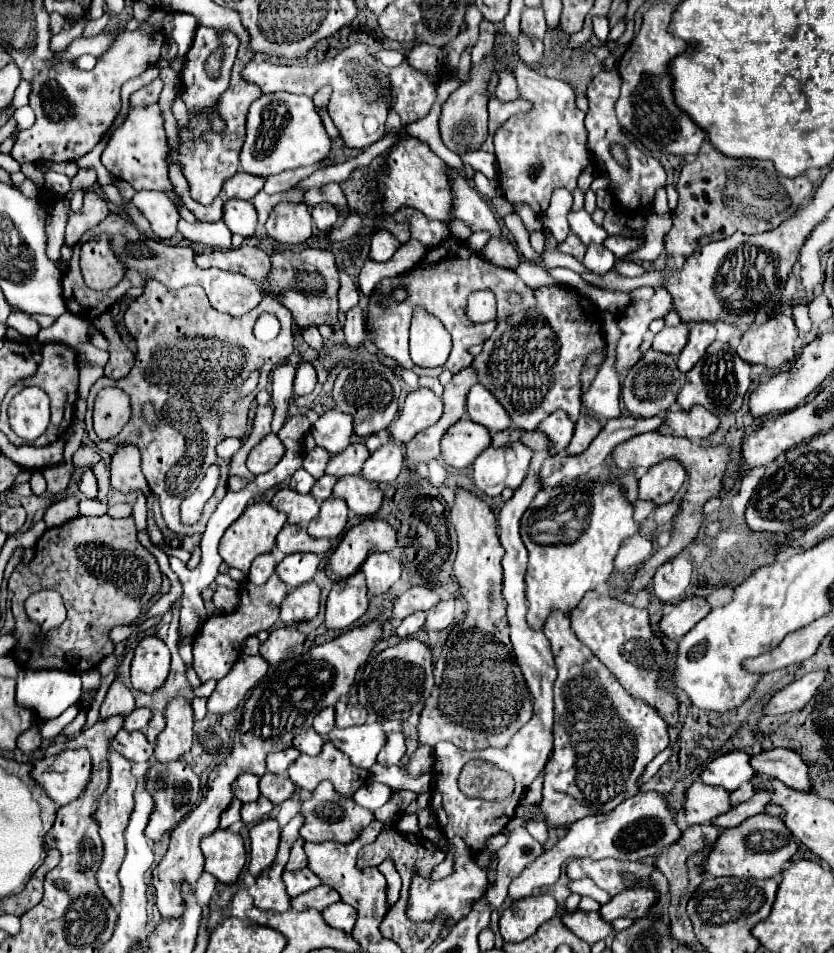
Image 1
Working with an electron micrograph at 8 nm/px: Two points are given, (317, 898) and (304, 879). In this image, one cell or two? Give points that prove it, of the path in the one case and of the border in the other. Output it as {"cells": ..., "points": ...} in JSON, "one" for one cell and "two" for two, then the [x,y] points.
{"cells":"two","points":[[292,899],[299,896],[299,894],[304,894],[305,892],[311,891],[311,888],[319,887],[322,883]]}

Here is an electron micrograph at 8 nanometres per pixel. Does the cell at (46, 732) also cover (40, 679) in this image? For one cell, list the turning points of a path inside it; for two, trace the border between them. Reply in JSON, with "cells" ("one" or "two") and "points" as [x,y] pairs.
{"cells":"two","points":[[46,721],[48,719],[55,719],[59,717],[71,705],[81,703]]}

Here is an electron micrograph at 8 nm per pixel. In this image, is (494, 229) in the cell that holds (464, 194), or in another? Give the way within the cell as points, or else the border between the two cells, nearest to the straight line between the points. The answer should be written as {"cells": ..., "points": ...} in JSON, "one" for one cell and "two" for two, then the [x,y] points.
{"cells":"one","points":[[484,215]]}

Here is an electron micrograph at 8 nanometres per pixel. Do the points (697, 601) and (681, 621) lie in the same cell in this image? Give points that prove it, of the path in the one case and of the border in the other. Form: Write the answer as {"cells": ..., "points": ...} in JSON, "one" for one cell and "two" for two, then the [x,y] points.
{"cells":"one","points":[[690,612]]}

